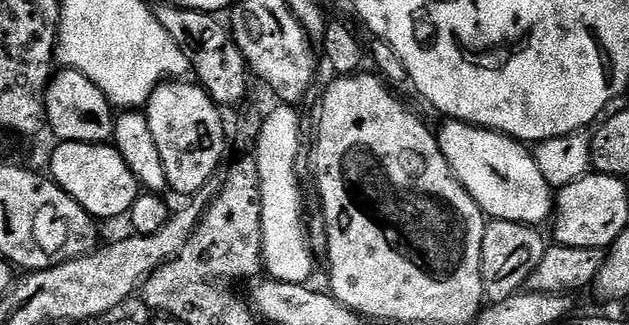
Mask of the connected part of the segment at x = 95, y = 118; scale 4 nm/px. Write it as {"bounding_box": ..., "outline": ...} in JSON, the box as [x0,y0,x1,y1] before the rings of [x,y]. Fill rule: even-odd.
{"bounding_box":[44,68,116,145],"outline":[[[61,68],[53,76],[51,84],[44,92],[44,112],[46,125],[57,133],[60,141],[77,141],[98,145],[111,142],[112,128],[116,122],[114,107],[106,99],[106,95],[86,75],[77,69]]]}

